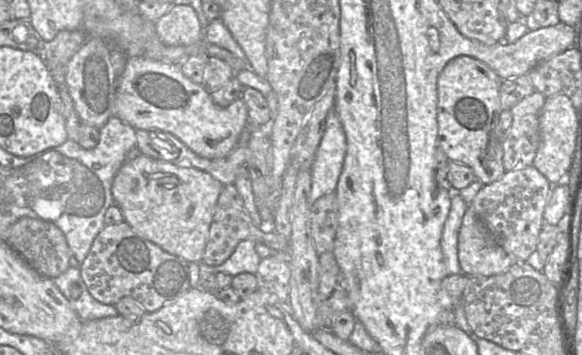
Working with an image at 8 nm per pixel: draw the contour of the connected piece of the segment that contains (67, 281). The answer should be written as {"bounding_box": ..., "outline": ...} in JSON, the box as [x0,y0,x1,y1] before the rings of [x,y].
{"bounding_box":[51,267,118,321],"outline":[[[70,267],[63,274],[51,279],[82,321],[118,315],[114,305],[102,304],[91,296],[81,278],[79,267]]]}

